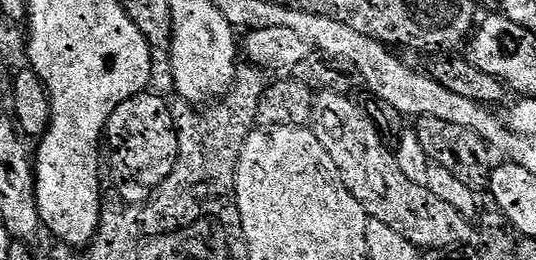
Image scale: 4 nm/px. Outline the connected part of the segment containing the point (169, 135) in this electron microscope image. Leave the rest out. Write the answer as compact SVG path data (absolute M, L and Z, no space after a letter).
M142 93L123 101L111 113L108 123L105 124L104 138L109 139L109 160L107 166L113 175L113 191L125 198L129 205L140 205L153 196L157 186L169 176L177 160L177 131L173 127L173 112L170 104L165 104L157 95Z

